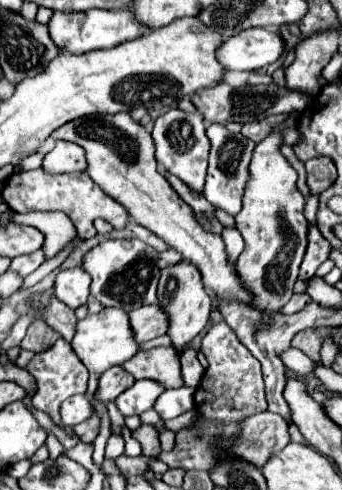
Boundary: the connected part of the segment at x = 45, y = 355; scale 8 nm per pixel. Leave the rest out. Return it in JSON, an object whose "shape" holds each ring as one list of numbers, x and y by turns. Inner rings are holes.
{"shape":[[57,340,49,350,35,354,35,358,29,362,26,369,31,372,37,380,37,394,33,396,33,406,37,410,47,412,53,422,59,426,59,406,65,398,85,392,87,390,87,380,89,380,89,372,85,372,85,366,77,360,77,356,73,356,73,350,69,348,67,340]]}

